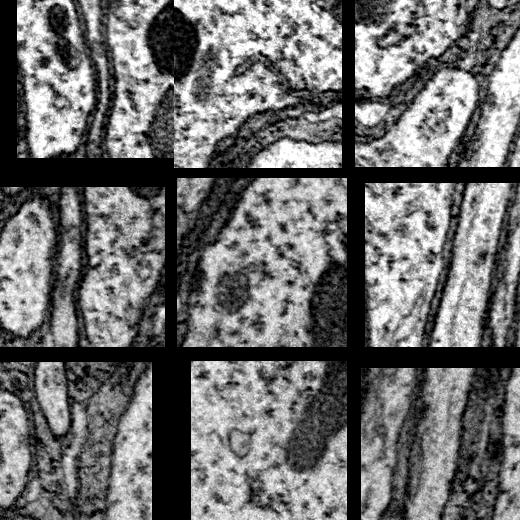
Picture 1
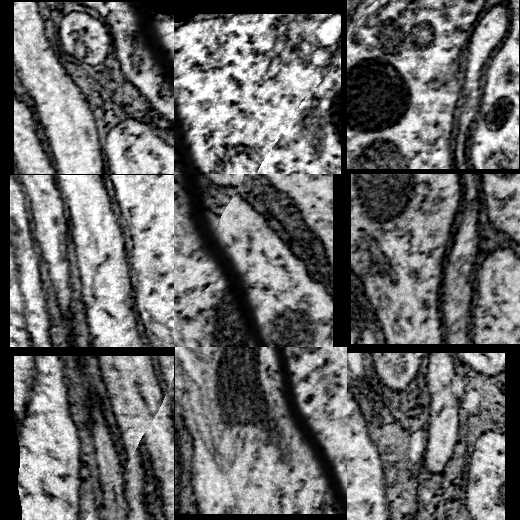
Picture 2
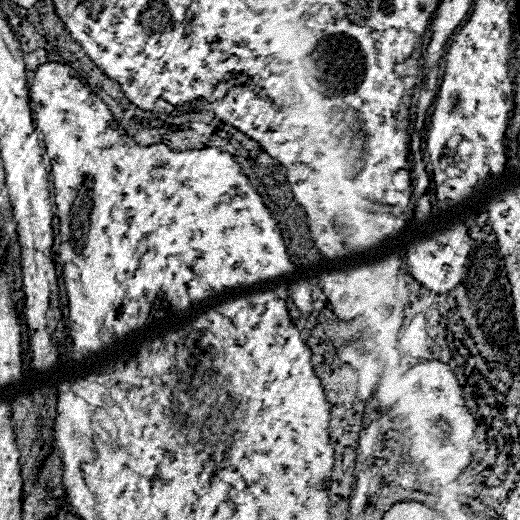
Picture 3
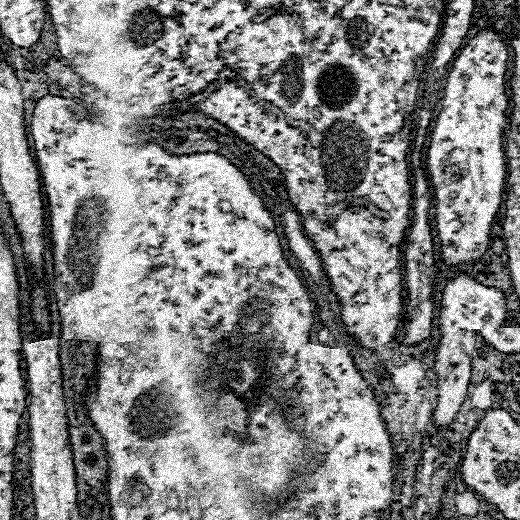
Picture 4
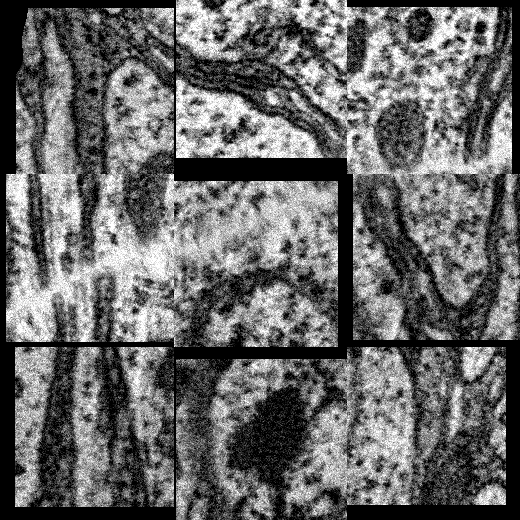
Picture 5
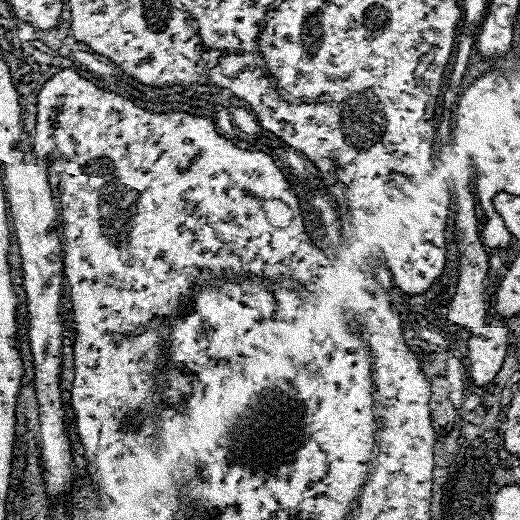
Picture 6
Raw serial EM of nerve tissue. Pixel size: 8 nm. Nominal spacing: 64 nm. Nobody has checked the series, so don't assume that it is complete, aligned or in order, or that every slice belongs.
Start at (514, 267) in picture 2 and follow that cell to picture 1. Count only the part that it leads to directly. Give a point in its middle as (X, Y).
(18, 275)

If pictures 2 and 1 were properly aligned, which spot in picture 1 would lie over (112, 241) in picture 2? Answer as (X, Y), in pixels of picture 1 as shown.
(472, 200)

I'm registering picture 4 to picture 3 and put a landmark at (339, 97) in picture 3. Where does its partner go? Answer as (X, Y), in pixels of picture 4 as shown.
(340, 116)

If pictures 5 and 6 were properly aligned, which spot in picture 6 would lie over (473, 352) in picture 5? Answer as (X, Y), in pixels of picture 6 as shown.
(480, 360)

